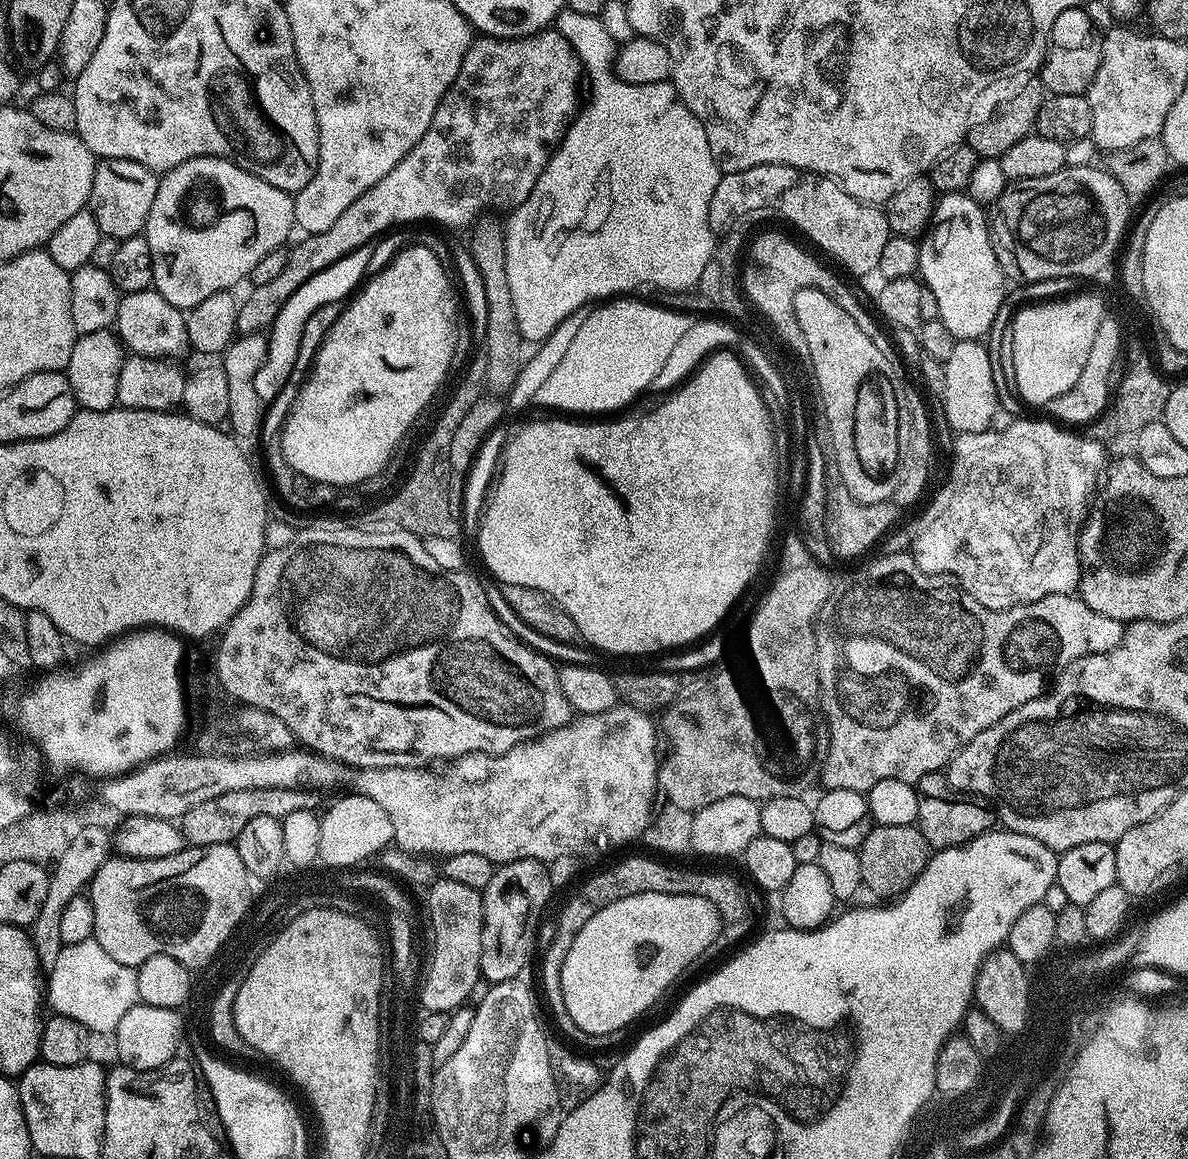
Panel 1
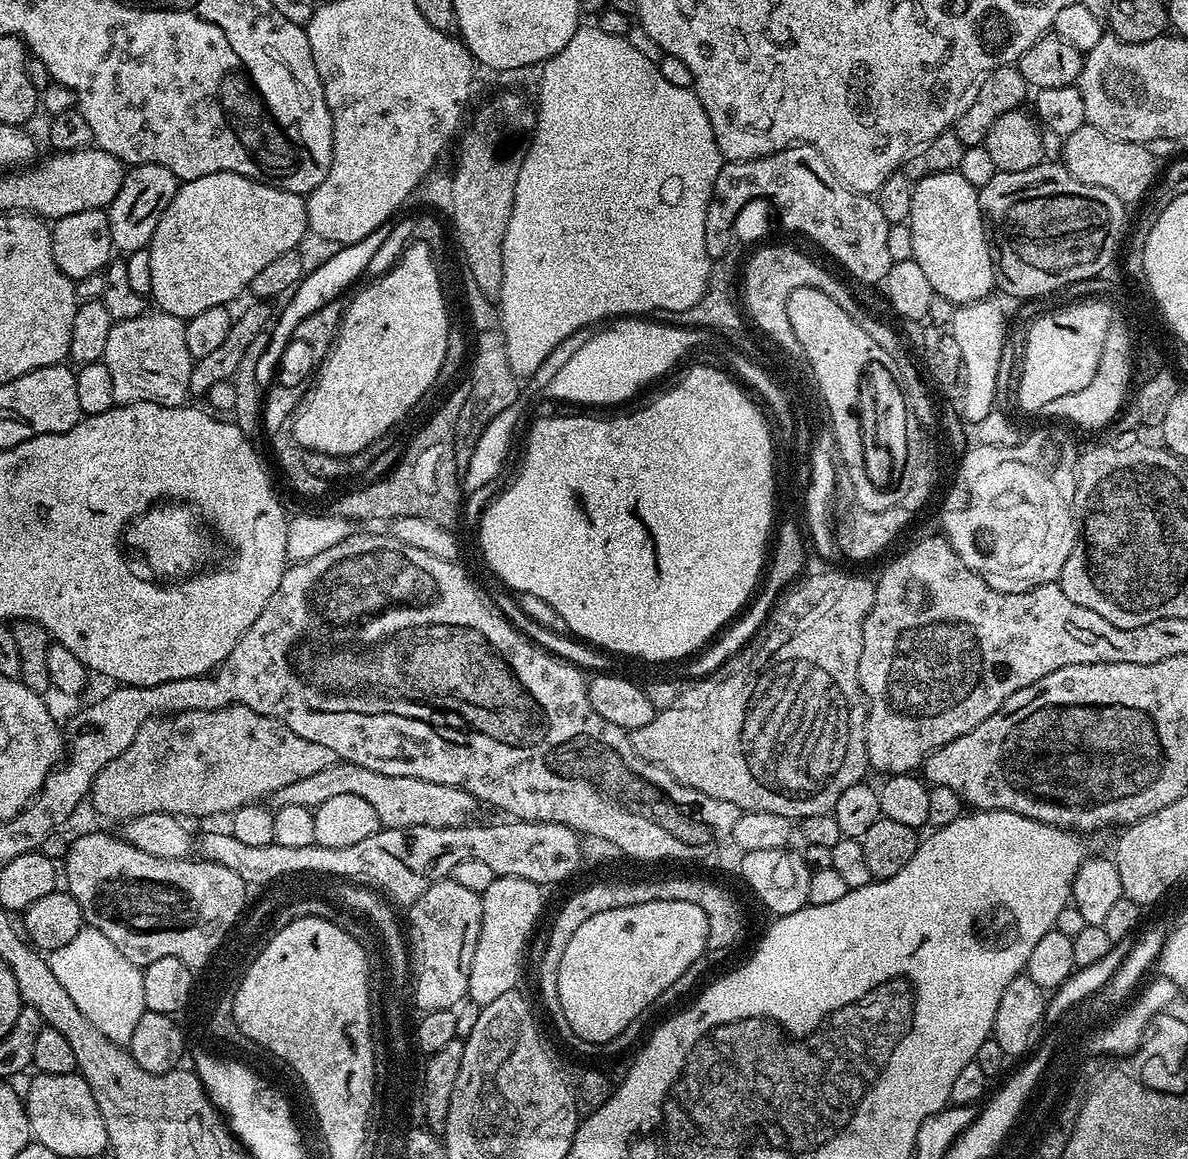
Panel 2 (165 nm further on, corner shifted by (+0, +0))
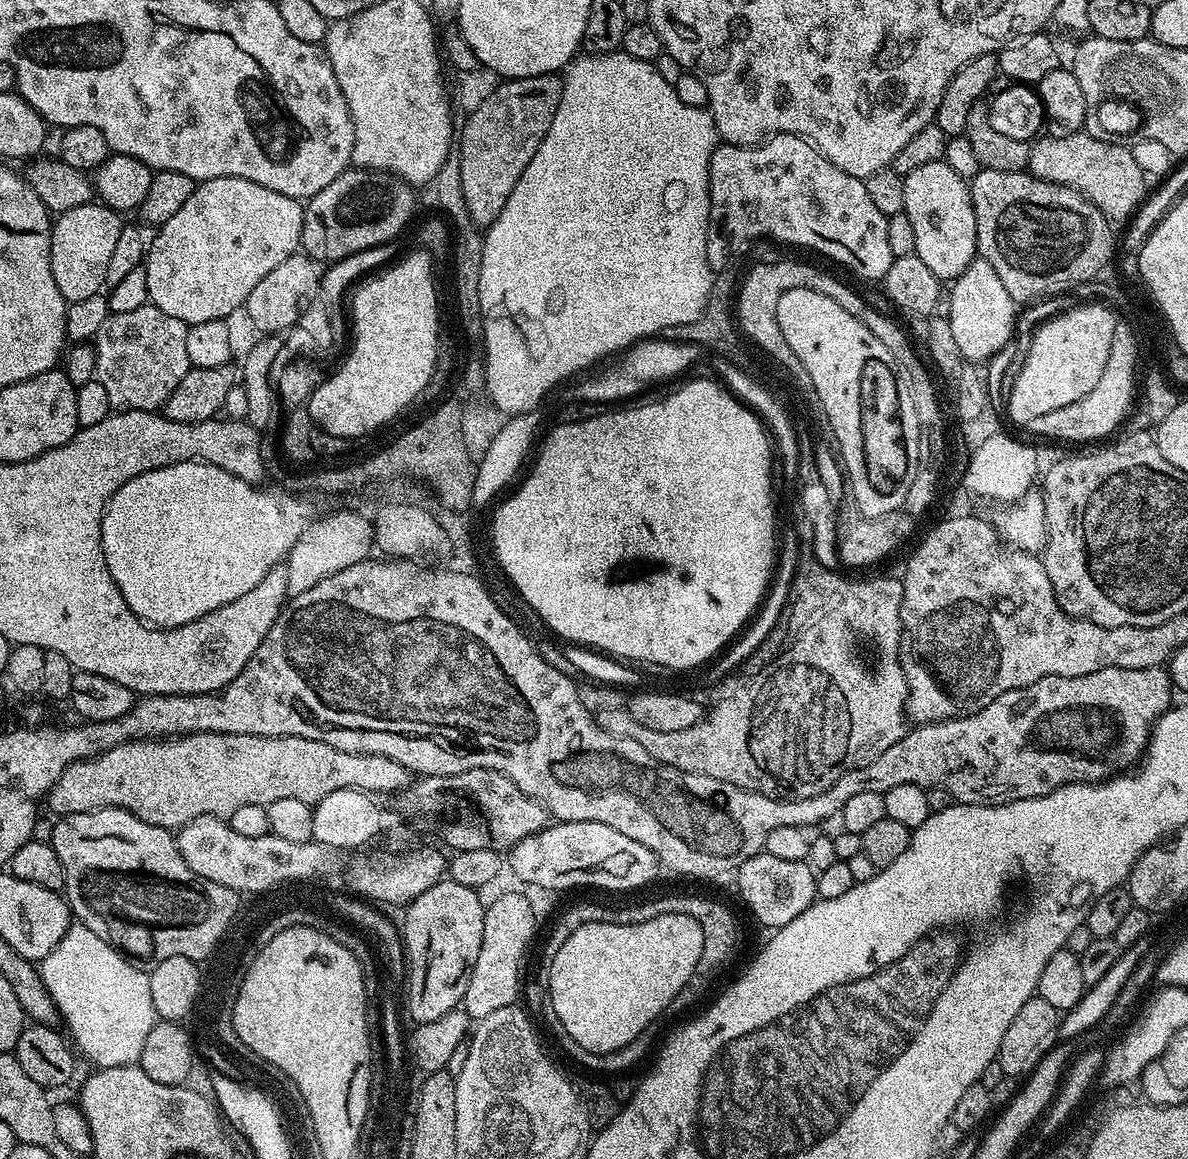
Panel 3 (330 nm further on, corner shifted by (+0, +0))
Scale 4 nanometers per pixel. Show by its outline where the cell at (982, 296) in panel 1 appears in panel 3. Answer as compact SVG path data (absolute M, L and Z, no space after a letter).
M943 160L918 166L904 177L906 202L904 213L914 225L916 239L915 255L934 270L941 282L951 282L963 274L977 259L976 219L972 205L972 189L969 181L963 180Z

